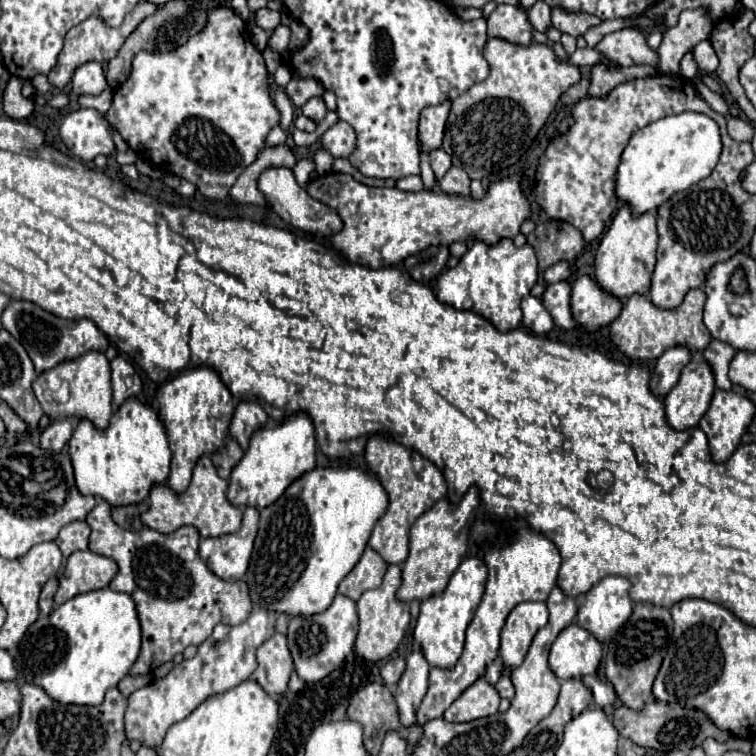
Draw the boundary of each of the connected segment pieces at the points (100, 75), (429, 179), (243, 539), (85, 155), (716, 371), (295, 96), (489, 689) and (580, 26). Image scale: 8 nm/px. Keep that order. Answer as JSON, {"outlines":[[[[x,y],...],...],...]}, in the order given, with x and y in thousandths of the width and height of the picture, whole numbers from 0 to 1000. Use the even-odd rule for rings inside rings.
{"outlines":[[[[115,82],[115,85],[104,87],[97,98],[94,114],[102,127],[118,127],[118,124],[123,127],[123,124],[134,124],[139,116],[144,116],[136,87],[131,82]]],[[[557,201],[557,238],[562,243],[562,251],[573,251],[578,246],[578,238],[575,238],[575,230],[567,220],[567,206],[562,201]]],[[[324,672],[321,696],[316,704],[287,712],[269,712],[263,717],[266,741],[284,762],[300,770],[313,770],[321,765],[335,730],[340,690],[343,690],[340,672]]],[[[107,143],[86,153],[78,177],[97,206],[110,214],[120,214],[126,206],[144,206],[152,198],[142,167],[144,161],[128,146]]],[[[940,450],[940,455],[938,455],[935,463],[930,466],[935,481],[938,481],[940,489],[943,489],[946,511],[948,511],[951,516],[970,516],[970,513],[972,513],[972,511],[967,508],[964,497],[962,497],[964,479],[967,479],[970,468],[972,468],[972,463],[970,463],[964,455],[954,452],[954,450]]],[[[385,106],[380,114],[380,127],[388,132],[393,143],[401,143],[406,132],[417,127],[427,127],[427,116],[419,106]]],[[[634,897],[626,907],[620,907],[586,944],[591,955],[623,955],[631,950],[642,950],[655,944],[660,937],[657,913]]],[[[742,11],[731,13],[729,16],[729,24],[731,24],[731,34],[739,40],[739,42],[747,42],[747,45],[755,45],[755,48],[769,48],[774,45],[779,37],[795,32],[798,26],[790,24],[790,21],[782,21],[782,19],[758,19],[758,16],[747,16]]]]}

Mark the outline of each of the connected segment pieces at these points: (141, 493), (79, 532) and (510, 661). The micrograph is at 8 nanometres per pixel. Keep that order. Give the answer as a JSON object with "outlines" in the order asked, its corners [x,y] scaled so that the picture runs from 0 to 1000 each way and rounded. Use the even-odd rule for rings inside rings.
{"outlines":[[[[171,526],[155,540],[142,569],[128,569],[118,556],[107,556],[91,582],[99,640],[110,656],[131,656],[147,669],[189,664],[200,646],[224,632],[226,595],[218,566],[208,545],[181,526]]],[[[97,690],[97,693],[89,693],[78,709],[75,709],[75,722],[78,728],[83,730],[86,738],[91,738],[97,730],[102,728],[112,728],[115,720],[118,720],[118,706],[120,706],[120,698],[115,690]]],[[[692,796],[676,807],[663,833],[660,868],[668,884],[684,884],[708,844],[708,839],[726,823],[726,807],[721,796]]]]}

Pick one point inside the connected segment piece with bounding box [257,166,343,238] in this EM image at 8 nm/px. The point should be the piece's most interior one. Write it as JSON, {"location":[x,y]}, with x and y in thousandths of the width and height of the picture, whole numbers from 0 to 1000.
{"location":[372,251]}

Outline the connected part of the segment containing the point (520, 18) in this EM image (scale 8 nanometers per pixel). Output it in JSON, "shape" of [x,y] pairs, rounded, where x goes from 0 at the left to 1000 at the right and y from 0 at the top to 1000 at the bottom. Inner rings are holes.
{"shape":[[[660,5],[644,21],[644,48],[663,50],[684,61],[700,61],[705,34],[697,26],[697,19],[676,5]]]}

